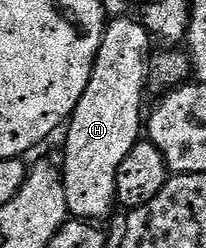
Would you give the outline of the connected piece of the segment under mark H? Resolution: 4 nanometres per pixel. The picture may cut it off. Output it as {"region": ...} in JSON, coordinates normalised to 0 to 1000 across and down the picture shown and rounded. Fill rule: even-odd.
{"region":[[[592,65],[510,101],[447,315],[427,315],[427,351],[311,516],[320,633],[291,645],[291,673],[345,875],[495,895],[563,839],[573,673],[699,532],[689,383],[709,371],[709,323],[718,339],[728,169],[738,145],[670,73],[626,81]]]}

